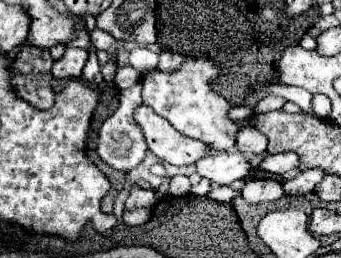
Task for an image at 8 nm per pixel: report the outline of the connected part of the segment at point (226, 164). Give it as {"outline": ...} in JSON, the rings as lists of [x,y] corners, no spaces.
{"outline":[[[217,152],[197,162],[197,172],[209,178],[213,184],[229,186],[237,180],[245,180],[251,172],[249,160],[239,152]]]}

